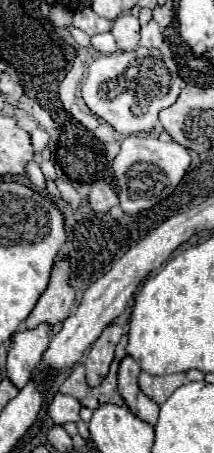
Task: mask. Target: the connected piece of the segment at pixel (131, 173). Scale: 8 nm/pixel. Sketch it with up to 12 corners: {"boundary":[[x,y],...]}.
{"boundary":[[124,138],[112,170],[130,216],[172,194],[190,166],[176,142]]}

